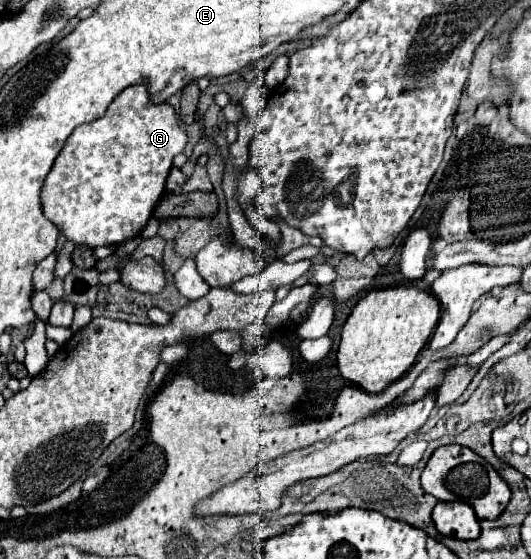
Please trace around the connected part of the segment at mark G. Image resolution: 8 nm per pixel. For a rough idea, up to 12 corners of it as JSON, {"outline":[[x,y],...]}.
{"outline":[[130,85],[64,143],[42,213],[88,249],[140,235],[186,131]]}

